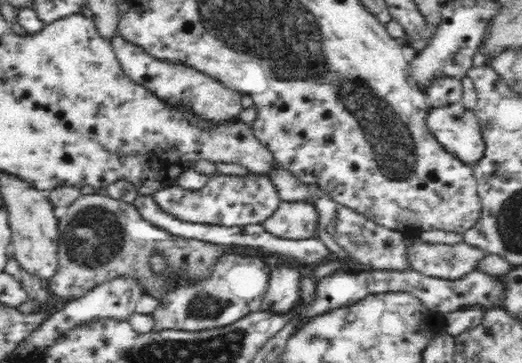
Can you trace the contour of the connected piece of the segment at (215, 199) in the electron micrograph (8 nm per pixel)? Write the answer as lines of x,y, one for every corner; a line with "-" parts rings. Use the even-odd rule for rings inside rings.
246,173
246,175
209,176
208,181
197,190
184,189
178,184
155,189
151,198
156,205
178,219
190,223
224,224
226,227
262,224
280,205
276,184
269,174

